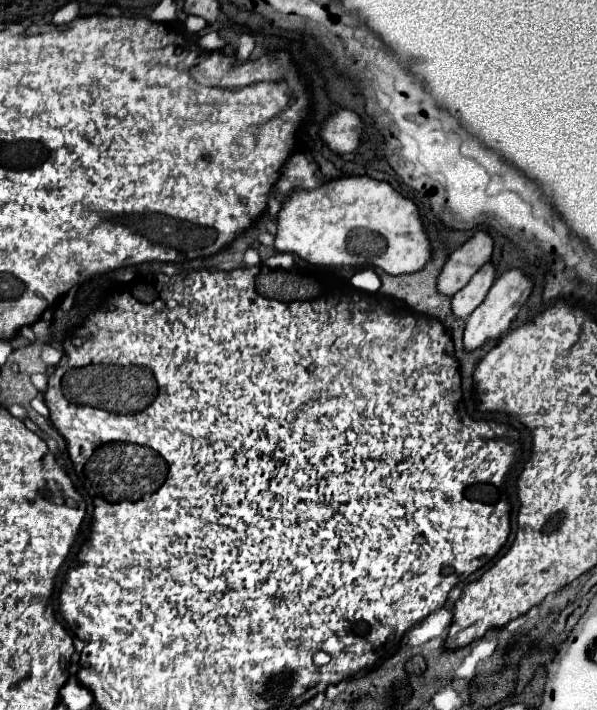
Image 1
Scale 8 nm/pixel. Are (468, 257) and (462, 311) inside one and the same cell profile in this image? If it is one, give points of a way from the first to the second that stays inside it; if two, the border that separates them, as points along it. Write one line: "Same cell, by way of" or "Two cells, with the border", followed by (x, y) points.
Two cells, with the border (452, 296), (457, 291), (463, 289), (473, 278), (473, 275), (481, 270), (483, 265), (491, 261)

